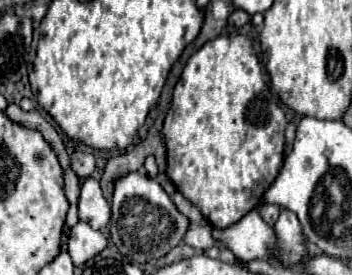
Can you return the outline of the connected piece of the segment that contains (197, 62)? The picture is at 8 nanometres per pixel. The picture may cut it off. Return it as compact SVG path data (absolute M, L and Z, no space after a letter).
M223 34L209 40L189 58L175 86L171 110L161 132L167 146L167 176L215 228L227 228L259 206L283 166L287 120L279 100L269 96L253 40L245 34Z

